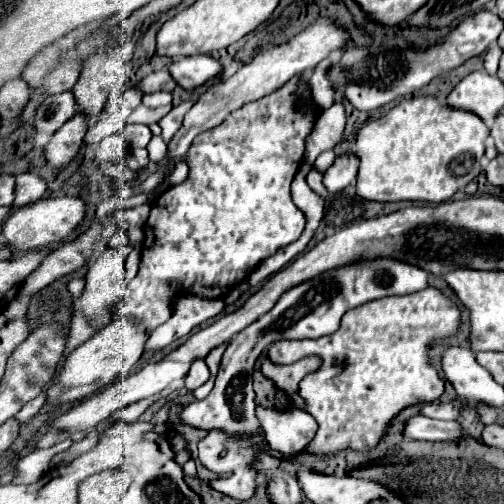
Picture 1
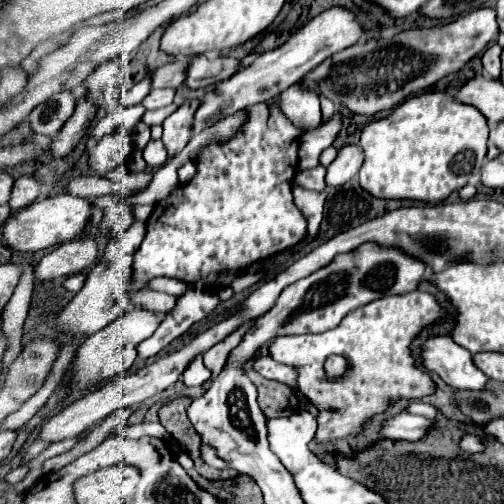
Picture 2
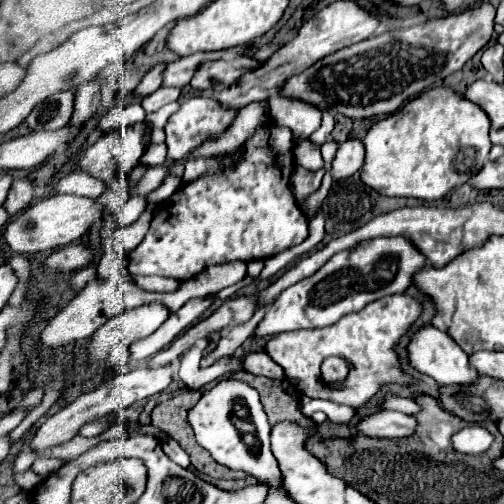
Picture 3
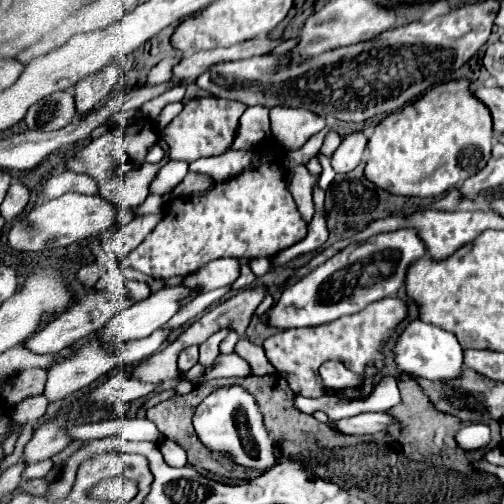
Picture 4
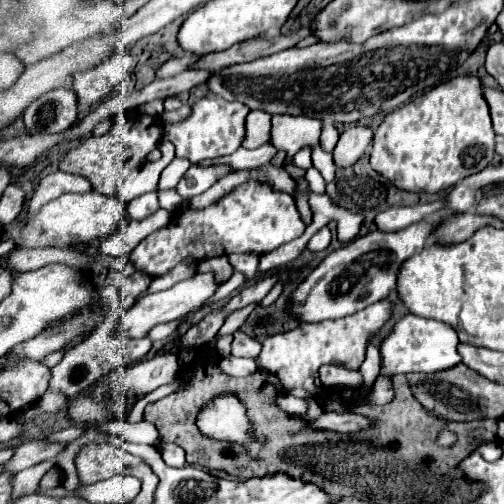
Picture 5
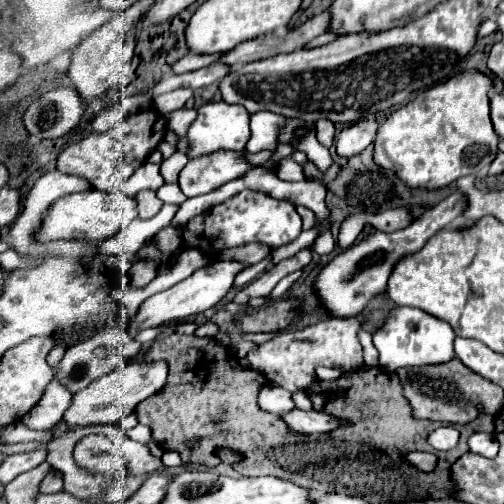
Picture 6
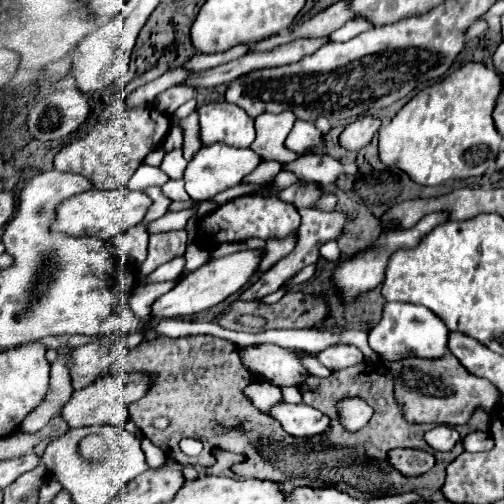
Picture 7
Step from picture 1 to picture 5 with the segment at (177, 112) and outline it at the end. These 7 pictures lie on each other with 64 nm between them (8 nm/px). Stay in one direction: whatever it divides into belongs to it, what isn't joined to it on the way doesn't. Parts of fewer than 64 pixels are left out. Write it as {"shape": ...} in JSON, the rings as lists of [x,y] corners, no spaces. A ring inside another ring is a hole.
{"shape":[[[202,98],[192,106],[192,116],[180,124],[172,124],[164,128],[164,136],[176,146],[176,156],[188,158],[190,162],[212,160],[218,156],[228,156],[236,152],[244,142],[244,128],[248,108],[240,102],[228,102],[224,98]]]}

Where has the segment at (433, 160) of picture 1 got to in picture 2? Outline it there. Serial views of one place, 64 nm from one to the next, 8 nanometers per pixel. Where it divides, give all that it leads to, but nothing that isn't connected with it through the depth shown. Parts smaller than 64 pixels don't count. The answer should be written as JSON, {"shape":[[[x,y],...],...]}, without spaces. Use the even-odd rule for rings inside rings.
{"shape":[[[426,92],[408,98],[390,116],[368,124],[362,130],[360,146],[364,150],[364,164],[360,168],[360,186],[376,198],[408,198],[422,202],[442,202],[454,190],[460,190],[474,176],[480,174],[484,156],[488,152],[488,124],[486,118],[468,104],[450,98],[444,92]]]}

